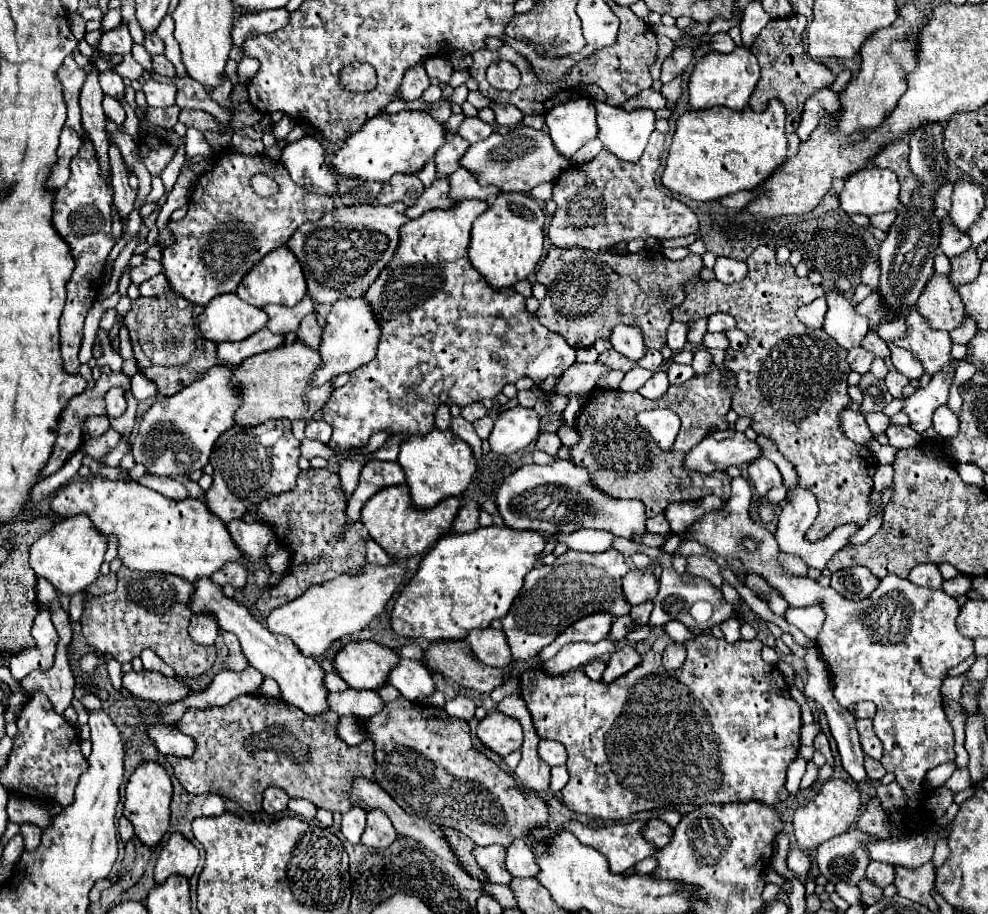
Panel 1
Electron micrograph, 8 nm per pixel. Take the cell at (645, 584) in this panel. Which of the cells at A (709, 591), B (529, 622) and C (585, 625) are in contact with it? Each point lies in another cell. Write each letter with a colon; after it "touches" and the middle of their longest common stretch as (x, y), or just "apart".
A: touches (657, 591)
B: touches (622, 590)
C: apart

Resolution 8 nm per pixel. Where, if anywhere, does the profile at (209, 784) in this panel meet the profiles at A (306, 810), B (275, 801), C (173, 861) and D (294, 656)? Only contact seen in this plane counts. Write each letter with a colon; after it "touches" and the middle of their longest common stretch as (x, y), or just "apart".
A: touches (306, 800)
B: touches (273, 786)
C: apart
D: touches (302, 710)

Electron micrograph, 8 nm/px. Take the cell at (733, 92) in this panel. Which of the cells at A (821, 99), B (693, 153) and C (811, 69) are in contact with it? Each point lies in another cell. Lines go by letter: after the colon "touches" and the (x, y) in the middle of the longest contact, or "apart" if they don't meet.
A: apart
B: touches (720, 106)
C: touches (759, 73)

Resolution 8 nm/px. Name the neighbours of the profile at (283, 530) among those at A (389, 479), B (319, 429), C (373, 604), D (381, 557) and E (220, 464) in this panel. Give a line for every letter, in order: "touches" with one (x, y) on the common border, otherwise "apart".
A: touches (346, 513)
B: apart
C: touches (315, 584)
D: touches (365, 551)
E: touches (279, 493)

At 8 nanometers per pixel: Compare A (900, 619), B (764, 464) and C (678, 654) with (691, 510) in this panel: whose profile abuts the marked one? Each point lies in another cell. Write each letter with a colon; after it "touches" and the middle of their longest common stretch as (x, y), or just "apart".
A: touches (701, 518)
B: apart
C: apart

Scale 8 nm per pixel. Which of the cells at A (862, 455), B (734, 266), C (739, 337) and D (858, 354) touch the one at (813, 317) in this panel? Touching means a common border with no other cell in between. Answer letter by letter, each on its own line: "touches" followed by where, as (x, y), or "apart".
A: touches (802, 321)
B: apart
C: apart
D: apart

